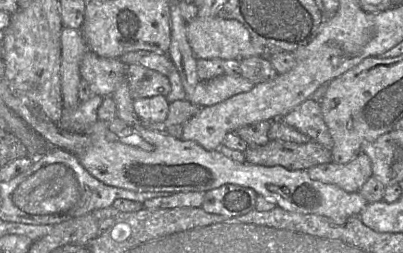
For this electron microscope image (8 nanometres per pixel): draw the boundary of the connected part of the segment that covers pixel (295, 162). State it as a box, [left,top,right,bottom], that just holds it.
[244,140,332,170]

